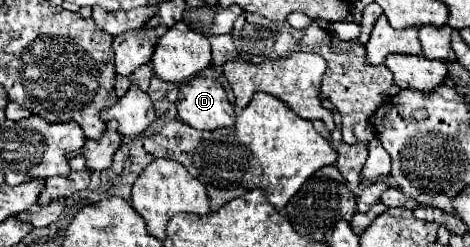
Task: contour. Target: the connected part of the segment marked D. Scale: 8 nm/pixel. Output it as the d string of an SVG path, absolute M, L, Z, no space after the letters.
M192 77L178 89L178 115L194 129L232 127L236 113L224 87L208 77Z

